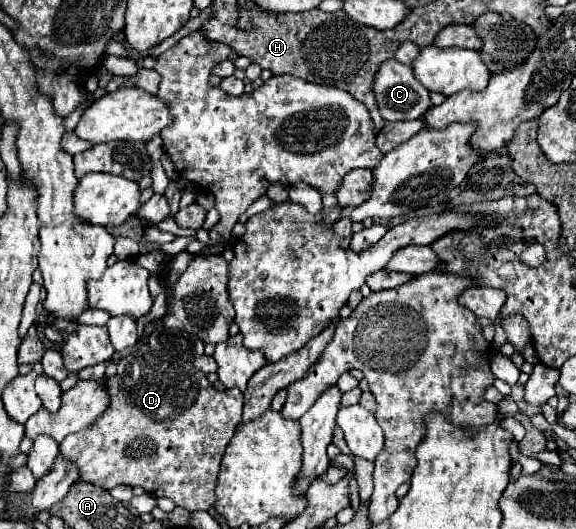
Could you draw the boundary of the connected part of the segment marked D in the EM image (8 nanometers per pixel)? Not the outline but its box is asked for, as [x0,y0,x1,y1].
[60,345,242,511]

